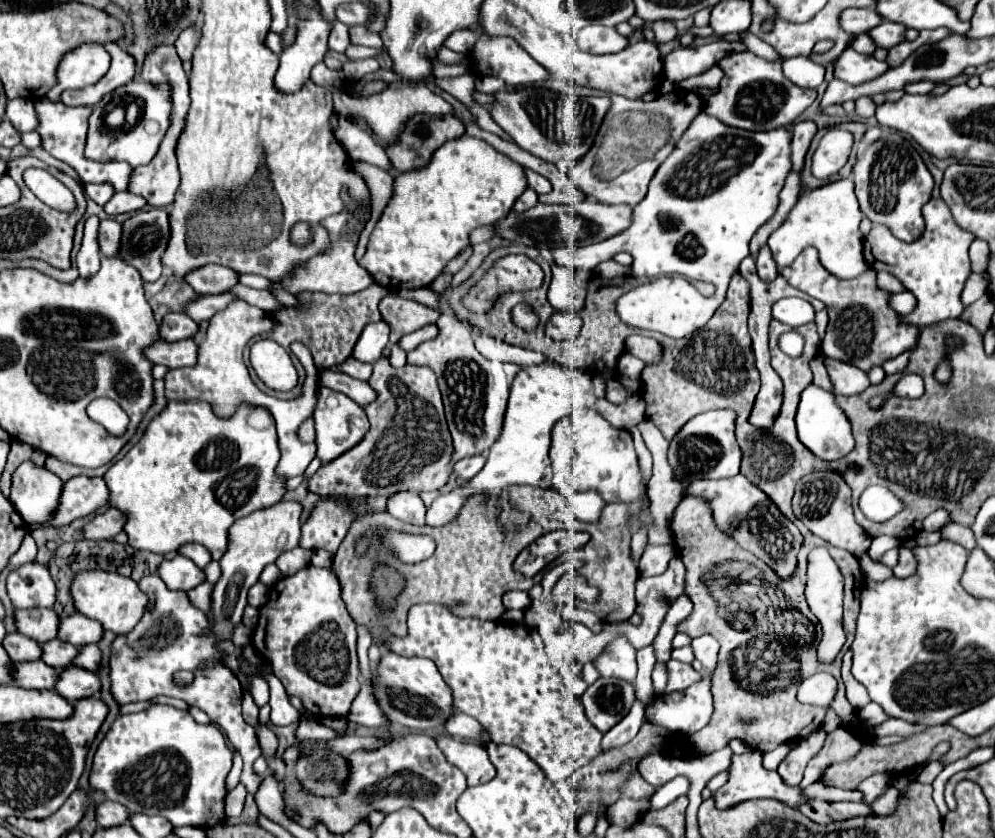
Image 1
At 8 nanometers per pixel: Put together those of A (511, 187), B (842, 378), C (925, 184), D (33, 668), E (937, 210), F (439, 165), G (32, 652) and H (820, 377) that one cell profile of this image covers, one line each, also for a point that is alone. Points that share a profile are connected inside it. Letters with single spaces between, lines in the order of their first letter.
A F
B
C
D
E
G
H

